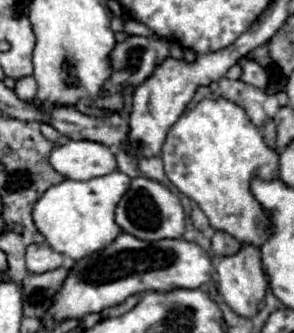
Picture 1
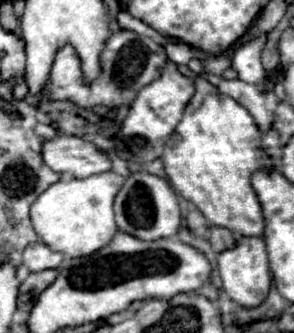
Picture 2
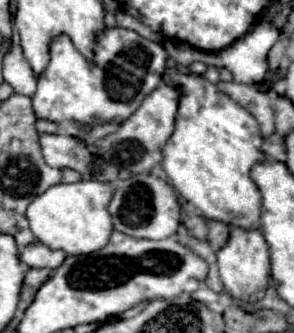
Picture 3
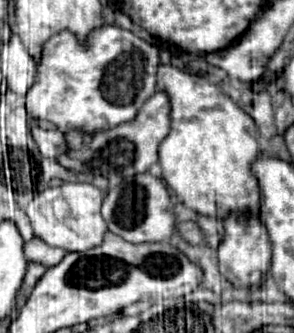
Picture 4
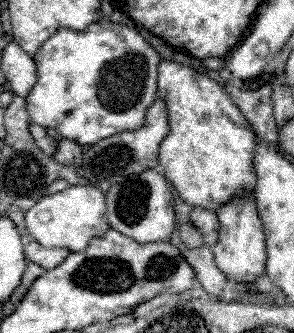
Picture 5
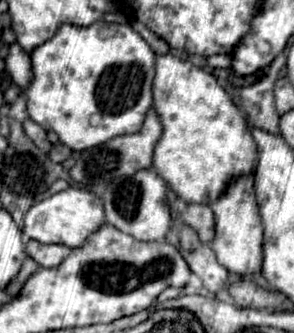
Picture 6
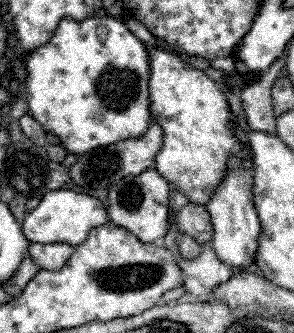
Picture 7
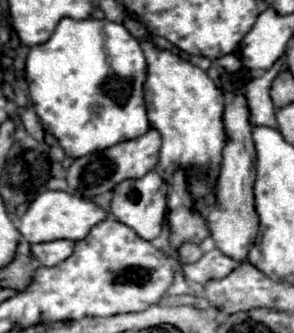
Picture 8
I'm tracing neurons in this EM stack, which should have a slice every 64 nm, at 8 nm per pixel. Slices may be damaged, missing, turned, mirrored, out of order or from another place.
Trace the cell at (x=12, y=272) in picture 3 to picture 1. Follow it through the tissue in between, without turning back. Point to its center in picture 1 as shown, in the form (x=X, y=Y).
(x=6, y=316)

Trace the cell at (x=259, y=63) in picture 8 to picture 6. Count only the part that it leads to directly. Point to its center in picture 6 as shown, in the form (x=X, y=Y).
(x=278, y=16)

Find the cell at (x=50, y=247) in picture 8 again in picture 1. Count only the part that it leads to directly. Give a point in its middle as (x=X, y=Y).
(x=40, y=258)

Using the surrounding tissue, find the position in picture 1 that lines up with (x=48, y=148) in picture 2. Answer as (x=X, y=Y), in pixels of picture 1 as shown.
(x=53, y=148)

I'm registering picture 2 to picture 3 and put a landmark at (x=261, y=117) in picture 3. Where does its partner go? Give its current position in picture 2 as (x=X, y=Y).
(x=260, y=117)

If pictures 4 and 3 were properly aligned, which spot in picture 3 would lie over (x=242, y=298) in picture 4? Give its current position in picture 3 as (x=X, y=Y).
(x=240, y=301)

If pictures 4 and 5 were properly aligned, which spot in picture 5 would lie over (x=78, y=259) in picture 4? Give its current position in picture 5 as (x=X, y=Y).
(x=80, y=260)

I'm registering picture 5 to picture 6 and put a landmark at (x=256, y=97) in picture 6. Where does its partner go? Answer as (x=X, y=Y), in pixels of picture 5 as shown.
(x=254, y=101)

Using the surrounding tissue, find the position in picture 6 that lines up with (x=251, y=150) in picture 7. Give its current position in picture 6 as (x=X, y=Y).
(x=253, y=145)

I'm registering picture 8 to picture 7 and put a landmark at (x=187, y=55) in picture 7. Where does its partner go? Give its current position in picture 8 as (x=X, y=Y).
(x=188, y=56)

